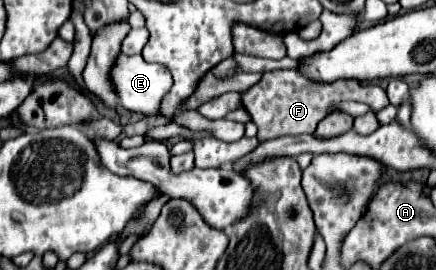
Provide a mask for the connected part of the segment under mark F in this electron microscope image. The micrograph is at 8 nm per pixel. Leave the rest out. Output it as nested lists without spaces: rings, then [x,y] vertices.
[[[297,71],[287,73],[287,93],[243,93],[241,101],[243,101],[243,107],[251,115],[251,121],[259,129],[257,139],[261,143],[281,137],[281,135],[313,133],[317,123],[325,119],[327,113],[333,113],[341,101],[361,101],[377,111],[389,105],[385,89],[381,89],[379,85],[367,85],[355,79],[343,79],[335,83],[313,83]]]

